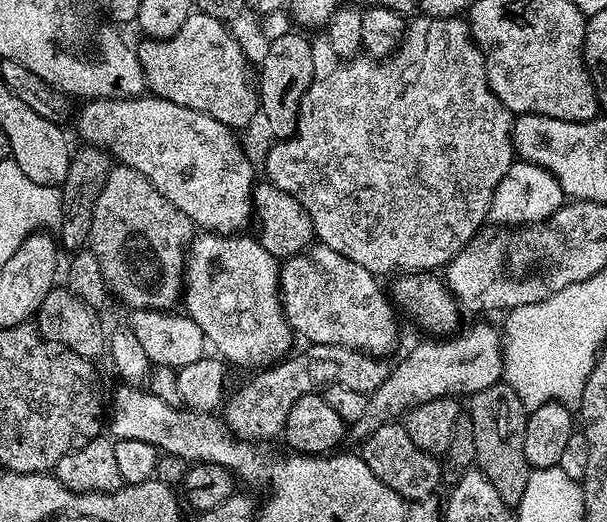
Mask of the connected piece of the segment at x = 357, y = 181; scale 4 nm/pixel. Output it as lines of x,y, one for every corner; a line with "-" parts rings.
418,16
408,21
405,29
405,37
401,40
401,45
395,52
384,58
374,58
368,54
358,54
352,58
343,58
339,54
335,54
335,50
331,48
331,42
327,38
321,40
314,39
311,43
311,64
313,66
313,77
311,78
311,86
307,86
305,96
301,100
301,117
297,119
297,129
293,136
288,136
286,140
277,140
274,148
265,156
265,172
268,183
274,184
279,190
287,190
287,194
291,194
303,206
303,210
307,210
307,214
313,223
313,235
324,247
335,250
339,254
343,254
343,258
351,258
351,262
359,262
359,266
363,266
368,272
372,272
378,278
384,278
388,272
392,274
421,274
426,270
441,270
450,260
461,253
462,248
482,231
483,225
489,217
489,207
493,201
495,194
495,186
499,186
499,182
503,182
503,174
507,174
507,170
515,162
515,153
513,151
513,122
514,113
509,112
503,106
503,102
499,102
499,98
495,98
495,94
491,90
491,86
487,82
487,66
483,54
477,48
477,44
473,41
473,36
469,33
469,25
464,19
456,16

